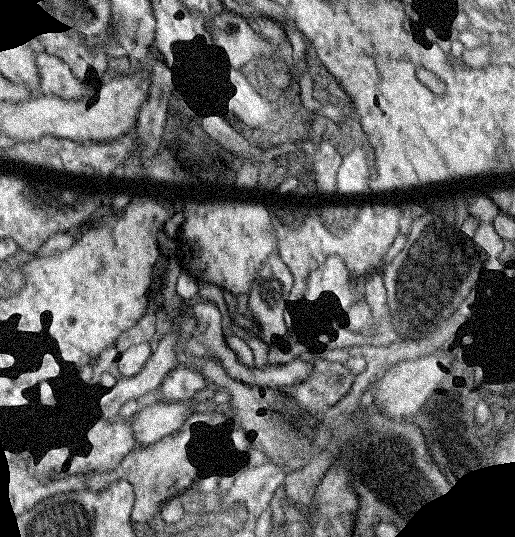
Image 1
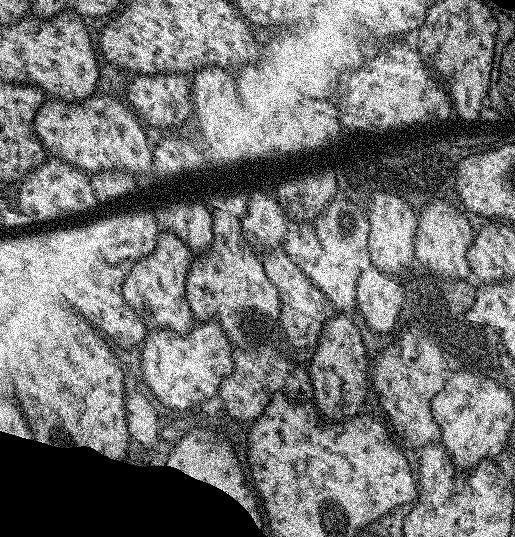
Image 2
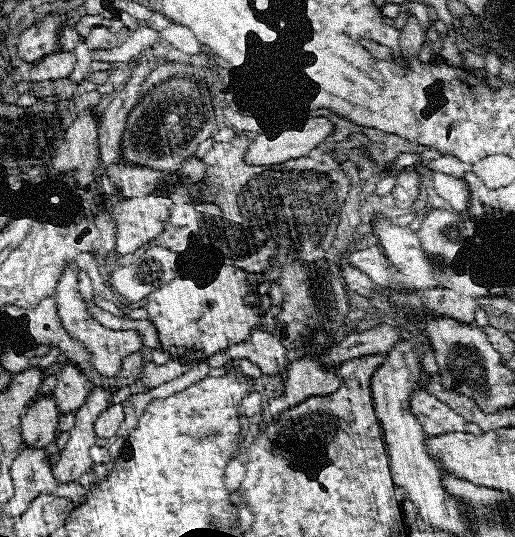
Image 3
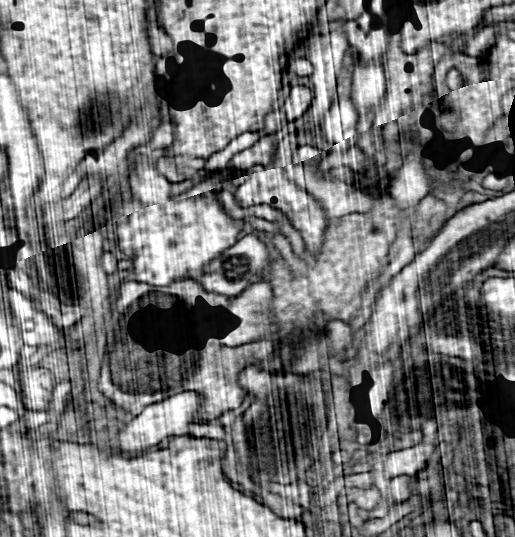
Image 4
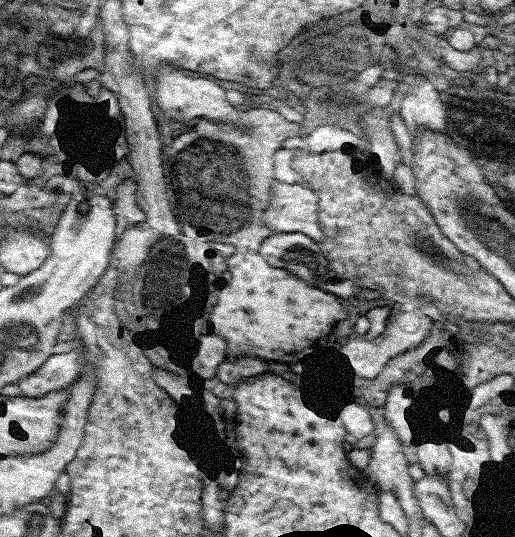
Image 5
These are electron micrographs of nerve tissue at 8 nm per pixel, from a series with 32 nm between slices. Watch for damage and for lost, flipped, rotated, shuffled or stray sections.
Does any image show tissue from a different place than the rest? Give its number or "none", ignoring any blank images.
2

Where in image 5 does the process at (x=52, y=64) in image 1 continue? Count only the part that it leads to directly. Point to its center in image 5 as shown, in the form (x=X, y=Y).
(x=61, y=371)

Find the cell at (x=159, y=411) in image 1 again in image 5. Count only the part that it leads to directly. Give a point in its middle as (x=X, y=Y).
(x=434, y=457)

